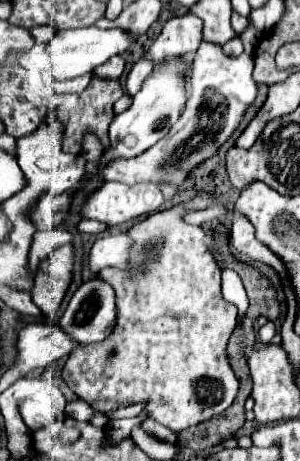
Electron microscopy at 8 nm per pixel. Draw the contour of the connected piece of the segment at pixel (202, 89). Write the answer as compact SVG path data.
M203 42L195 54L191 64L191 94L181 112L177 124L169 130L165 138L161 138L153 148L143 154L113 162L105 172L105 180L117 180L123 184L175 184L181 186L187 176L205 160L217 154L217 150L231 138L243 120L245 112L253 104L257 96L257 84L253 80L254 58L249 54L241 54L237 58L229 58L221 52L221 46Z

